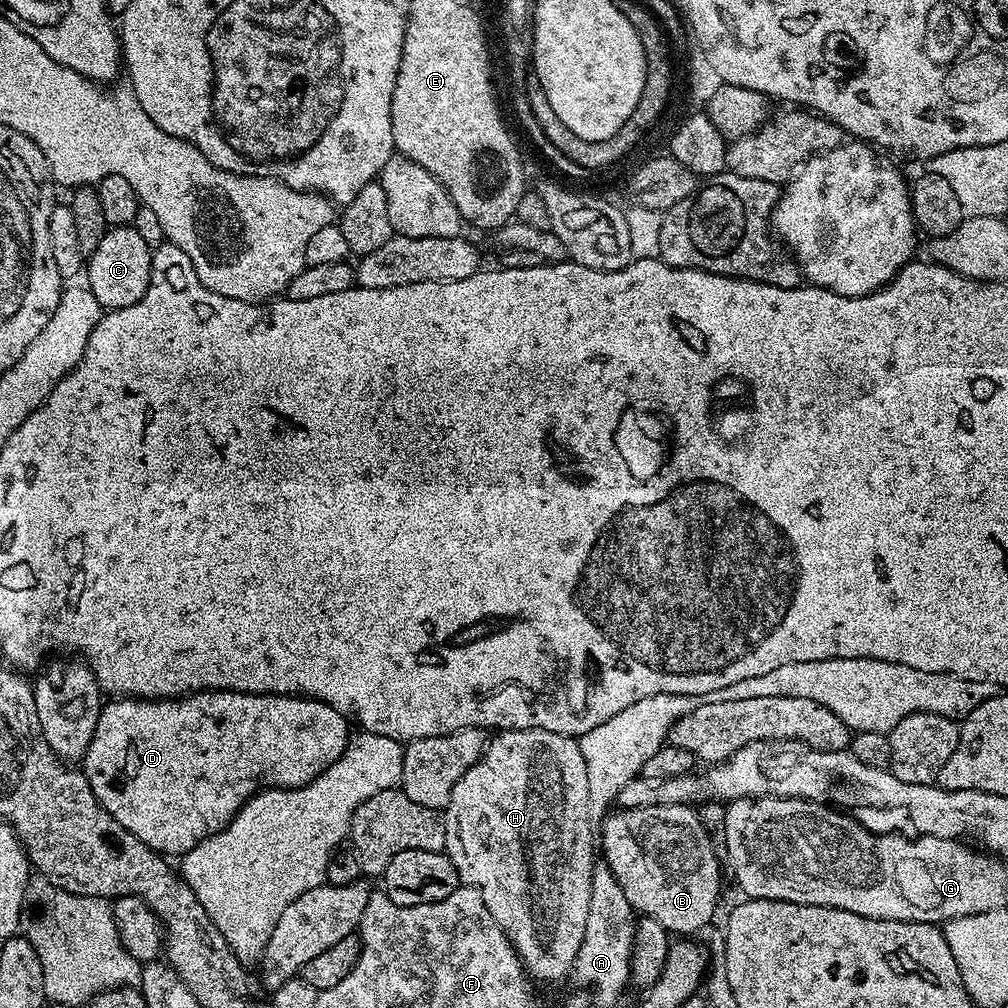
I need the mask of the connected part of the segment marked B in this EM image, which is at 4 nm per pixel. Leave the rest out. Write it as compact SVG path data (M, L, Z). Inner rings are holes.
M627 813L611 816L603 821L604 856L625 902L669 934L706 927L716 912L716 895L720 892L715 854L707 852L680 824L668 820L628 824Z

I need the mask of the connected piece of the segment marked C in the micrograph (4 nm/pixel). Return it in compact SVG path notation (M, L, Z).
M112 226L105 231L98 246L86 260L86 287L99 302L101 309L134 306L146 294L152 269L152 252L134 226Z

